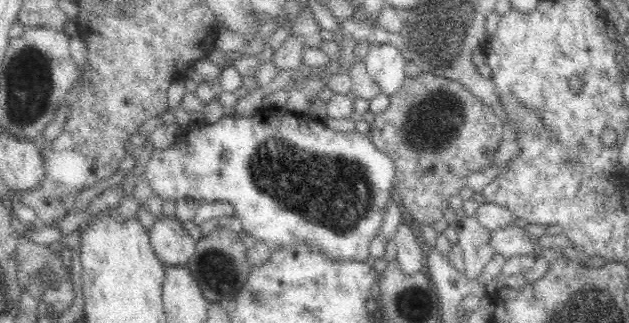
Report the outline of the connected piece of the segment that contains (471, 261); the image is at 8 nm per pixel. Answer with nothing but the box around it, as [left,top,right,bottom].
[457,213,495,280]

